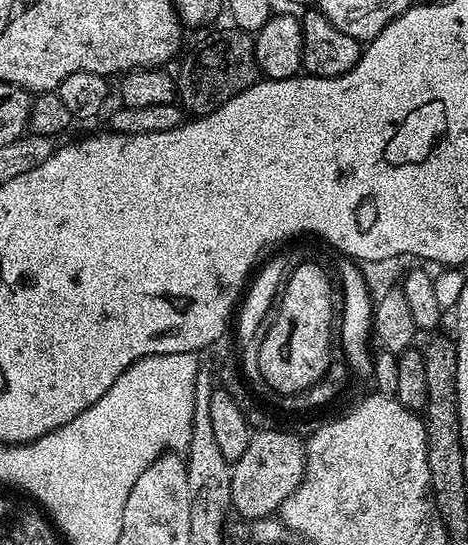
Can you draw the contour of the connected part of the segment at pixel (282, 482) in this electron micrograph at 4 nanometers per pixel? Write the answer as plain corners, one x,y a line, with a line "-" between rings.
265,429
252,432
243,455
231,468
231,507
248,522
276,514
294,493
305,474
306,455
302,438
287,431

